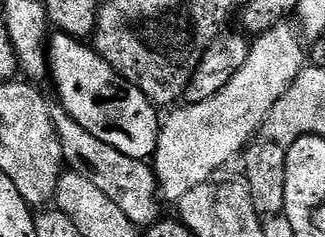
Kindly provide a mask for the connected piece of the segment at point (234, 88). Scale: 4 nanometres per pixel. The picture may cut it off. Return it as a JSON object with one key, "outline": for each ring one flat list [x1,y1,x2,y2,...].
{"outline":[[280,23,257,37,250,45,248,62,244,62,236,78,220,94,212,94,212,98,199,104,175,107,167,120,165,117,158,133,158,148,152,157,154,174,165,199,167,196,170,202,176,202,188,190,200,186,200,182,208,182,208,178,223,171,229,165,226,163,251,143,253,132,265,125,266,115,302,73,308,60,307,49,306,52,302,49,303,37,291,24]]}

